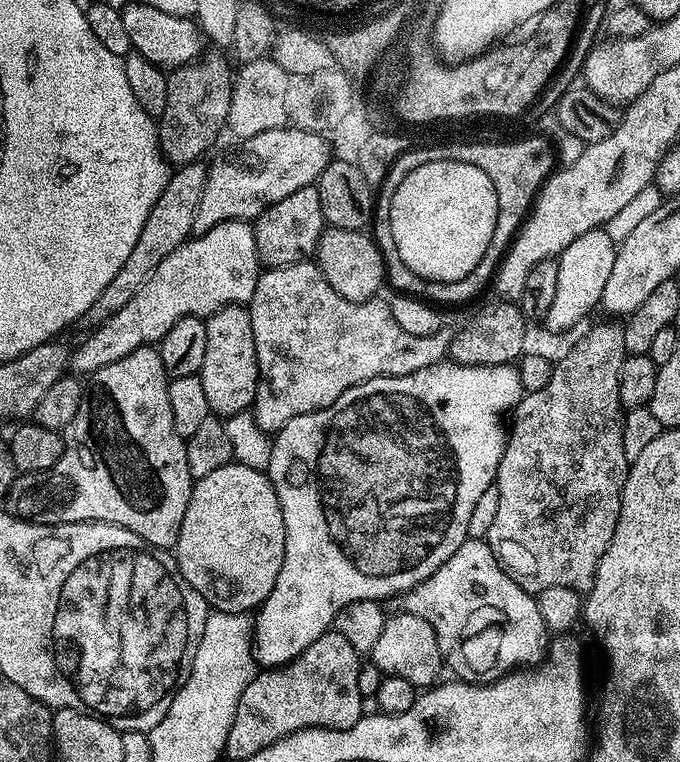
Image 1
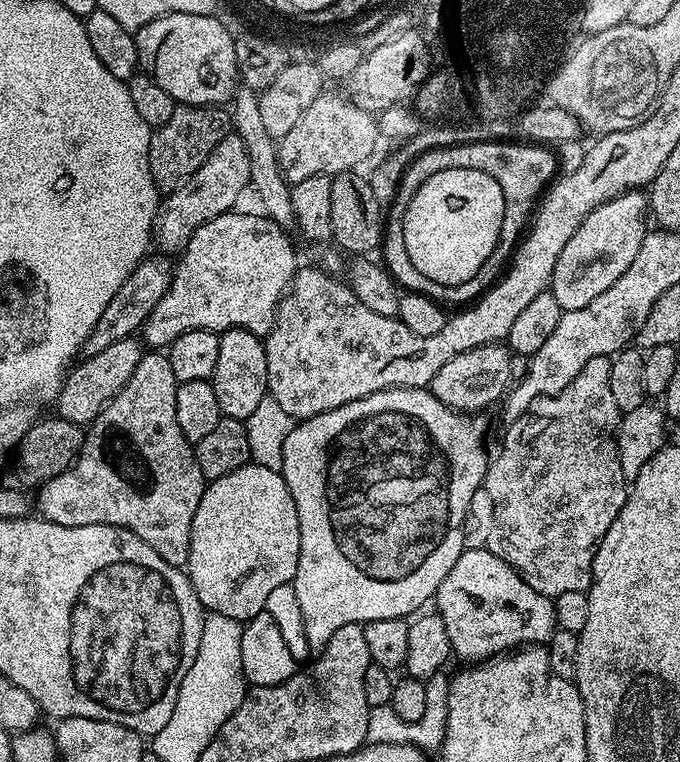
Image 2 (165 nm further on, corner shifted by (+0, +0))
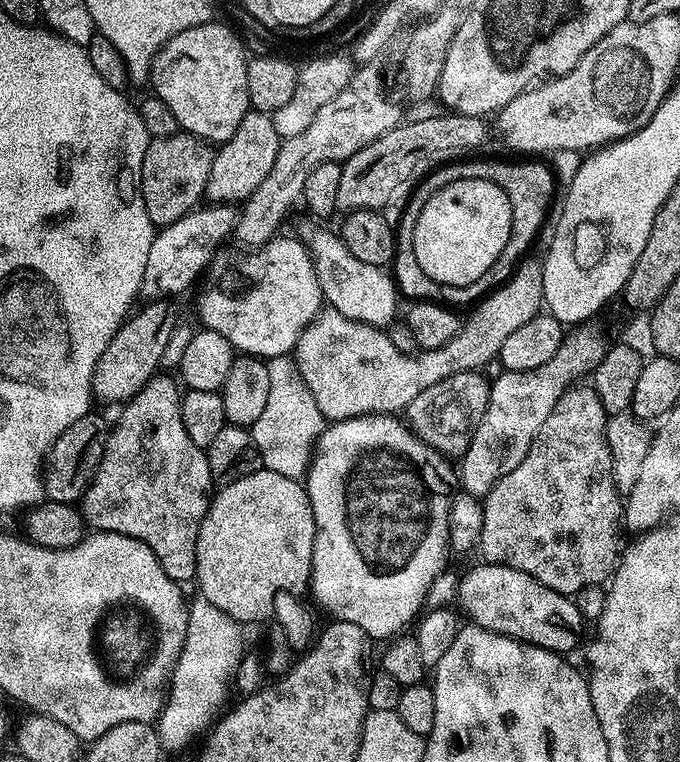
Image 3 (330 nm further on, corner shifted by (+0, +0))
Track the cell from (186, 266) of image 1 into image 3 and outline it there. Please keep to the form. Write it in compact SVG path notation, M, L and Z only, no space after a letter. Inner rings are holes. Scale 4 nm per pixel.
M277 234L261 248L249 251L245 260L237 262L220 276L220 288L212 288L200 300L200 324L214 330L232 344L237 353L255 356L272 362L275 356L284 356L293 351L306 326L322 311L320 283L312 265L312 253L303 239Z

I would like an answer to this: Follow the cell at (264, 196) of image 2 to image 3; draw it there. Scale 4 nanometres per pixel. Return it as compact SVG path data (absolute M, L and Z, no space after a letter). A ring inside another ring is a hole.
M335 231L316 232L312 237L307 237L306 243L312 253L312 265L320 283L320 295L326 301L327 307L346 318L375 328L387 329L397 319L398 289L395 280L385 269L366 266L366 262L354 258L354 254L346 250Z

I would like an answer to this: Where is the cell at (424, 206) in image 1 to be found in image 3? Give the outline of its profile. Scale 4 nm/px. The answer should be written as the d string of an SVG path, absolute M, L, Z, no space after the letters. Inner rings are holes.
M482 178L450 182L418 214L418 226L414 226L414 258L418 258L418 266L430 274L432 281L443 284L445 289L471 285L502 254L506 238L510 238L511 221L510 198L494 182Z

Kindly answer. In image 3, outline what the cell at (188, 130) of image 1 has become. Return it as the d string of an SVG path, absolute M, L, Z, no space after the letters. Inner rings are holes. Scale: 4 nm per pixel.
M183 130L166 138L149 139L146 154L142 158L142 170L140 171L138 187L142 202L146 206L146 214L152 225L157 229L165 228L167 224L178 222L178 218L182 218L201 203L202 197L208 191L208 179L210 178L213 155L213 149L205 141Z

